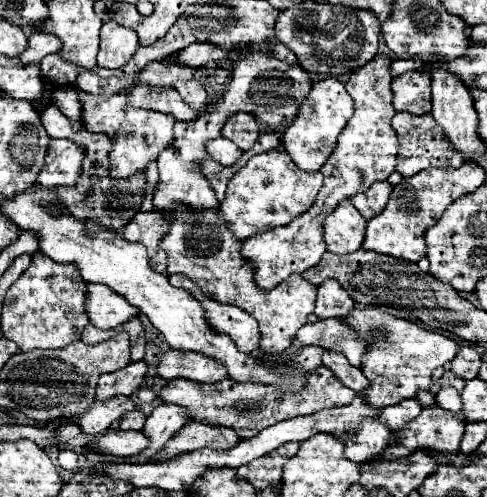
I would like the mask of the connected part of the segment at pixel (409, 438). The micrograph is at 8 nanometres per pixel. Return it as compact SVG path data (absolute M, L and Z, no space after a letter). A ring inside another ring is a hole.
M440 406L422 408L420 416L412 420L412 424L406 424L402 432L396 432L396 436L402 436L390 452L384 452L386 460L406 456L406 452L416 452L418 448L436 450L436 452L458 452L458 444L462 440L464 424L462 416L442 410Z

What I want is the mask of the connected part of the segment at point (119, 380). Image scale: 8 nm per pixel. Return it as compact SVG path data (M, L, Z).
M138 360L128 364L126 368L118 370L118 372L110 372L110 374L102 374L100 382L98 382L98 400L108 400L112 396L132 396L140 384L144 382L148 372L148 362Z

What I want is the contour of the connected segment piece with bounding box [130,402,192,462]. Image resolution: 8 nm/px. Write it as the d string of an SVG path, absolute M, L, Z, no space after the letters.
M158 402L156 408L152 410L152 414L146 418L146 424L142 428L144 432L148 432L148 436L150 436L150 440L154 440L154 444L150 444L150 448L146 448L146 452L132 456L130 462L148 462L170 440L170 436L174 436L190 420L192 418L188 416L184 406Z

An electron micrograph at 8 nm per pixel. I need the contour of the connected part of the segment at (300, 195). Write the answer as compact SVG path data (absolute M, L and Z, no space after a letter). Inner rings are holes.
M278 144L268 152L252 156L246 166L230 178L226 198L220 202L220 212L234 236L246 240L248 236L264 234L276 226L286 226L296 216L304 214L314 204L322 182L324 178L320 172L300 170L286 148Z

